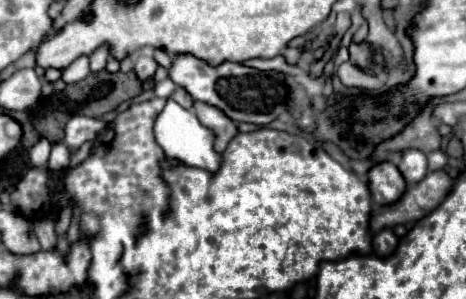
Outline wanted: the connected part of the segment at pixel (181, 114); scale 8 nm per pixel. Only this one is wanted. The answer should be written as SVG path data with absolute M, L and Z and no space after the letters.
M168 100L164 110L160 112L160 116L156 118L154 136L156 136L156 142L162 146L162 150L164 150L164 154L168 158L182 160L186 166L202 168L202 170L206 170L210 174L218 172L220 156L214 150L214 134L198 122L198 118L196 118L196 114L192 110L186 110L180 104L176 104L174 100Z

